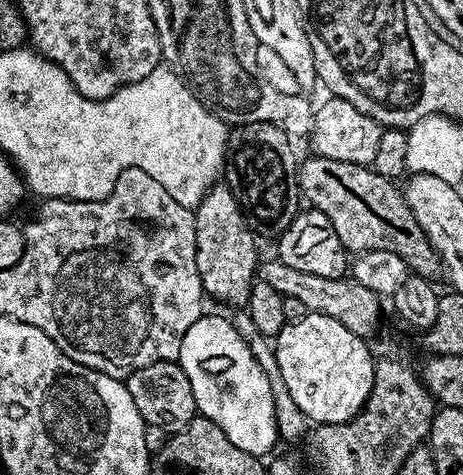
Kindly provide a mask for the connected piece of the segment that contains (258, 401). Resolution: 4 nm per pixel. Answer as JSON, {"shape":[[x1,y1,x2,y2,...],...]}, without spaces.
{"shape":[[202,313,201,318,187,328,187,336,183,336,179,364,183,372,187,372,187,380,191,380,191,392,195,392,198,411,219,424,235,448,243,448,243,452,248,454,265,456,279,442,273,385,259,360,255,360,247,340,239,336,228,317]]}

